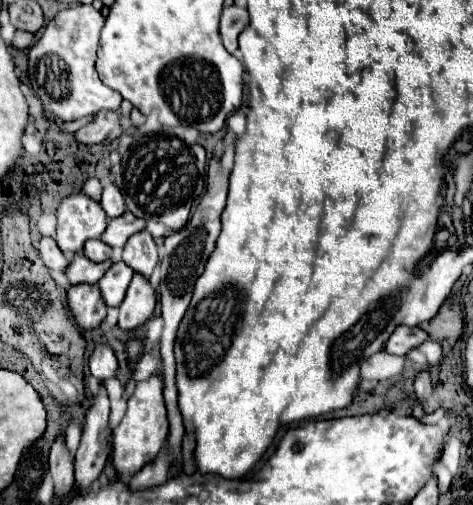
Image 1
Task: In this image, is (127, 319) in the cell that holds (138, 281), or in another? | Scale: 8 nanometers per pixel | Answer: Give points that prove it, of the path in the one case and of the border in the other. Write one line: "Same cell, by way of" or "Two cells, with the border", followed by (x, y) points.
Same cell, by way of (143, 296), (128, 321)

